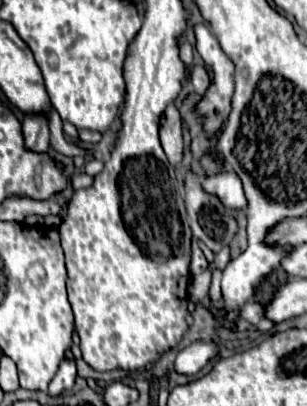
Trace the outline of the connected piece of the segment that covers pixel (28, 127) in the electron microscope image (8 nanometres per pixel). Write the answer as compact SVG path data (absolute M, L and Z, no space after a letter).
M44 112L26 114L24 116L24 138L26 148L34 152L48 152L50 150L50 130L48 130L48 116Z

